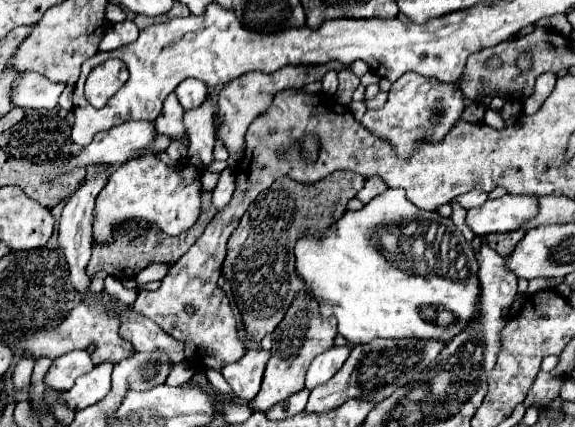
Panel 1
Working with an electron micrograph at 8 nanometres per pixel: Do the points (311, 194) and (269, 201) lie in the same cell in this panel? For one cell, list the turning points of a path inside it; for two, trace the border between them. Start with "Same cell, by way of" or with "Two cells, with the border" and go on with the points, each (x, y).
Same cell, by way of (289, 198)

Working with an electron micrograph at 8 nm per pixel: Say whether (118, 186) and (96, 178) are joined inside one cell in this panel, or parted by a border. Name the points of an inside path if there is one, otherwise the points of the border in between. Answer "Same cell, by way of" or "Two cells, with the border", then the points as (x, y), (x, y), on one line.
Two cells, with the border (94, 244), (92, 244), (92, 224), (94, 223), (95, 201), (101, 189), (107, 185), (112, 170), (115, 167)

